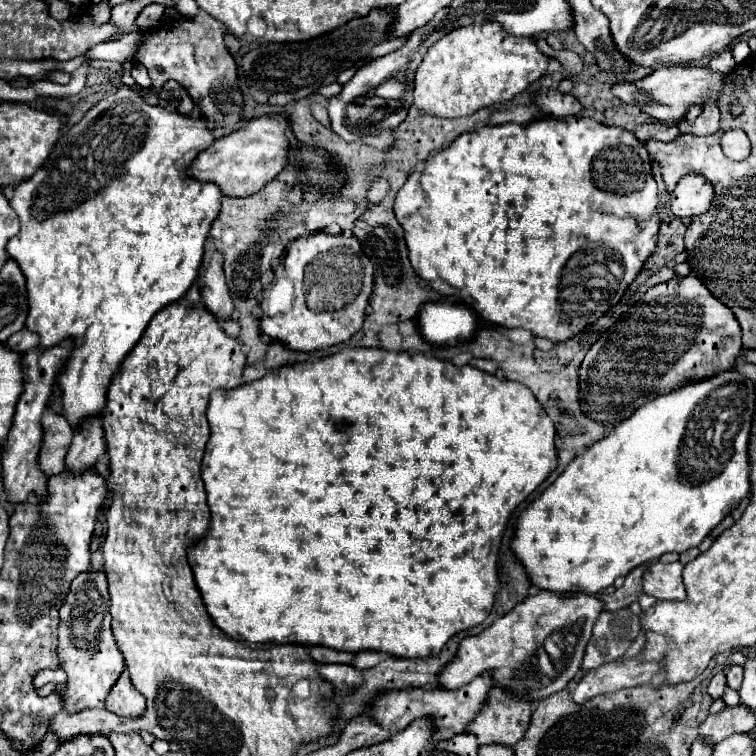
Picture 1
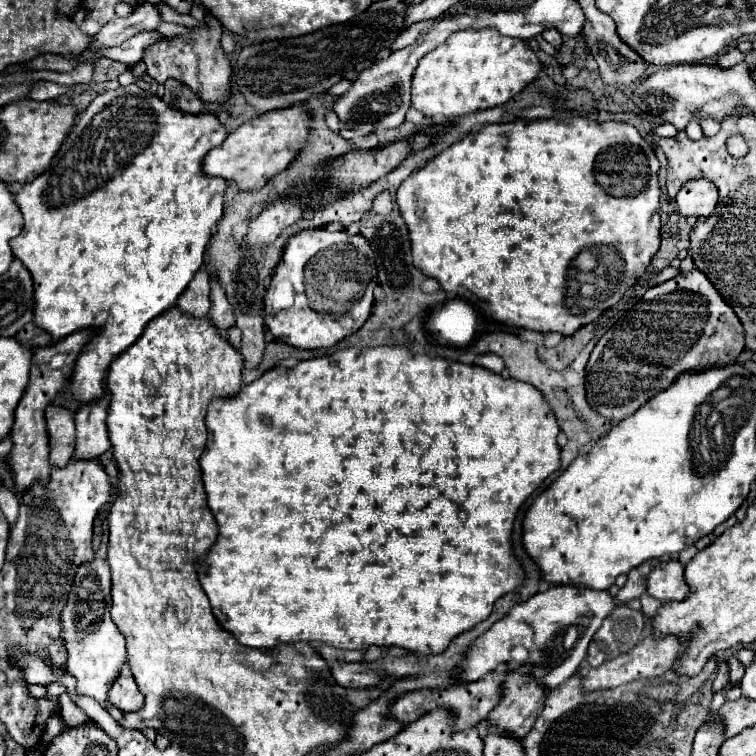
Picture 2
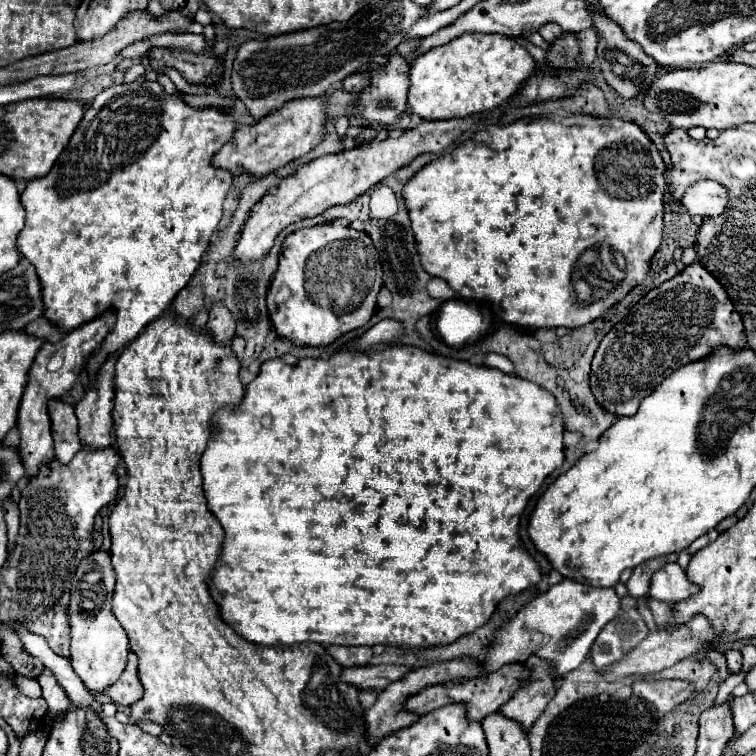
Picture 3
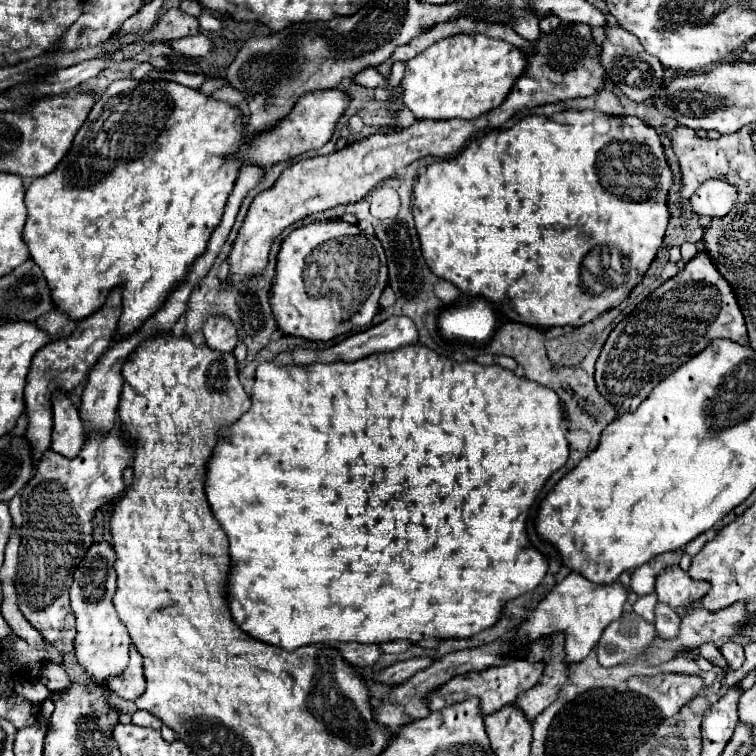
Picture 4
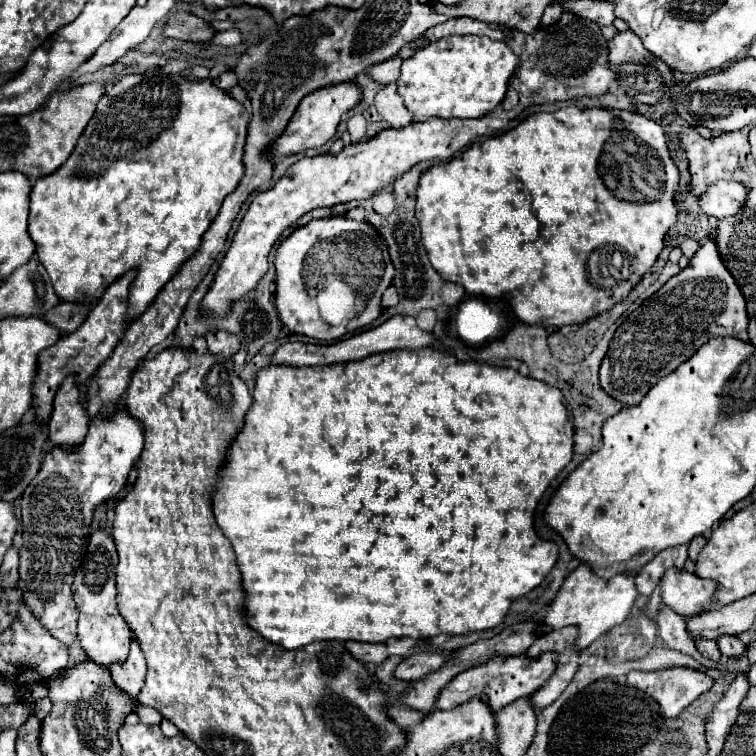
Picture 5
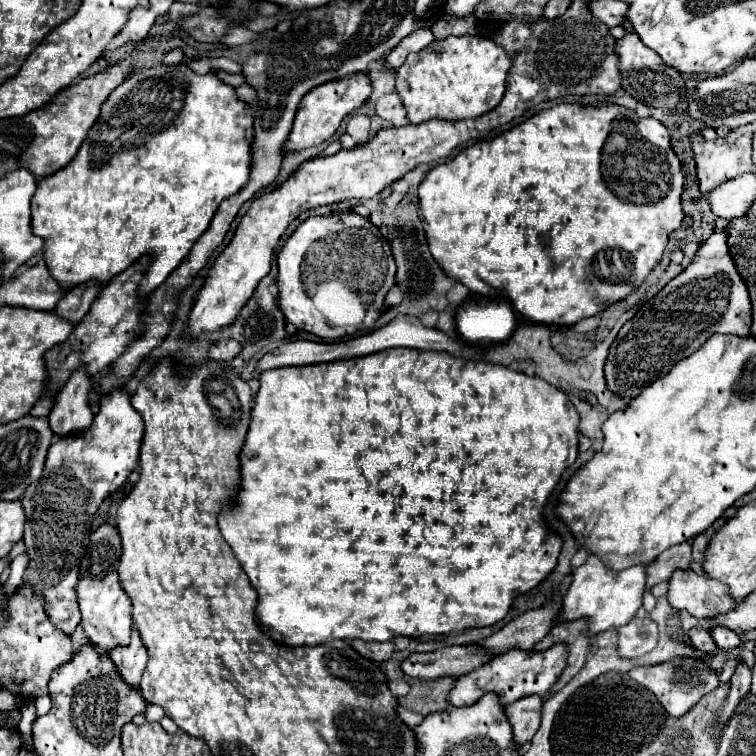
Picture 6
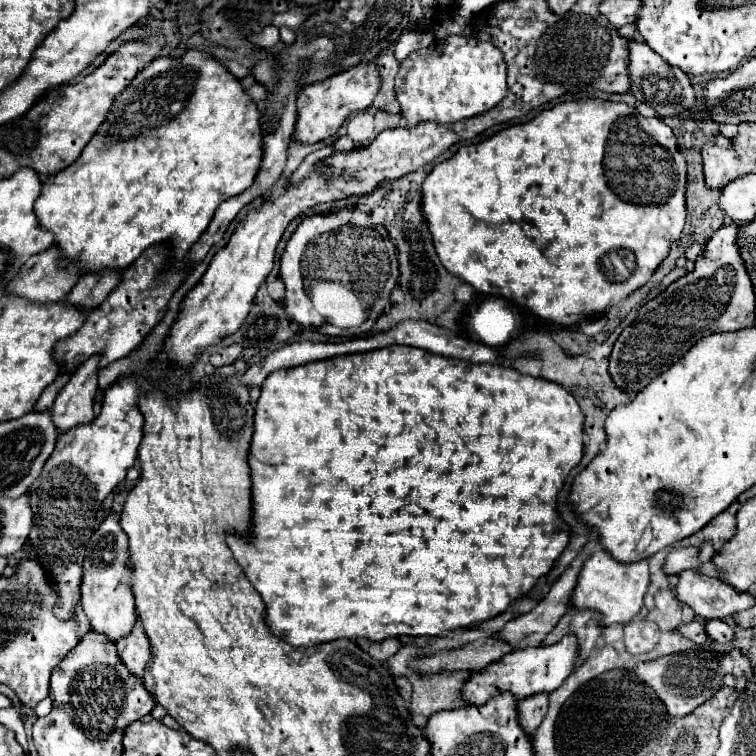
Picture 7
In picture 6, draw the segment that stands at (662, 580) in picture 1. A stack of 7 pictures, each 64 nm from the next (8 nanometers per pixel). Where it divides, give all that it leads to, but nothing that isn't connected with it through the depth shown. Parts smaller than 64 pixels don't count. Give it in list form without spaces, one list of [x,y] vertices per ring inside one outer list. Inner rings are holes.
[[[678,570],[668,578],[666,598],[674,610],[686,610],[698,620],[736,606],[736,600],[728,596],[728,588],[720,580],[698,576],[692,570]]]

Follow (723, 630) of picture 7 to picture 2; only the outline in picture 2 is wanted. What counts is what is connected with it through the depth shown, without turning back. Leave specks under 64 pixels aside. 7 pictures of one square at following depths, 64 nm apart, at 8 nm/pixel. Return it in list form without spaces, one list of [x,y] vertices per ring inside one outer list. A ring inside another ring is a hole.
[[[732,656],[728,660],[728,668],[730,668],[730,684],[732,686],[738,686],[740,680],[742,680],[742,676],[744,676],[744,666],[738,662],[736,656]]]

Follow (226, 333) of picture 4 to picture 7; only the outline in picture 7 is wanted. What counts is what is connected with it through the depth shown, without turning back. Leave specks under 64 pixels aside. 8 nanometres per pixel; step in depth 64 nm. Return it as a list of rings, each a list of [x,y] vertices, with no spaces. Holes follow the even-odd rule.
[[[230,344],[230,346],[214,352],[210,356],[210,362],[212,362],[214,368],[220,368],[220,366],[226,366],[226,364],[232,364],[240,354],[242,354],[242,346],[240,344]]]

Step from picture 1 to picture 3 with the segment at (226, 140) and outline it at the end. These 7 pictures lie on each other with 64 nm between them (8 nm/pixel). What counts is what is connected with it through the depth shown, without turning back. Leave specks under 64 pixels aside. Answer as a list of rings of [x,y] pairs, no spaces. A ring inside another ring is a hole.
[[[300,98],[288,102],[282,108],[264,116],[262,120],[250,126],[240,126],[234,132],[232,140],[212,156],[212,164],[216,168],[228,170],[234,178],[246,172],[254,178],[264,178],[320,144],[320,140],[324,138],[324,120],[326,120],[324,112],[326,112],[324,98]]]

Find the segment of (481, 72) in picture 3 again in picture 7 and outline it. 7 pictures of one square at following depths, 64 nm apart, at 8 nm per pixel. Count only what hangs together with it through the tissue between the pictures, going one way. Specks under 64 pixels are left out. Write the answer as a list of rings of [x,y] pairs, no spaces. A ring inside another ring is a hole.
[[[448,36],[444,40],[434,40],[428,48],[420,48],[412,52],[396,74],[396,98],[402,106],[402,114],[408,126],[416,126],[420,122],[432,120],[440,124],[460,122],[472,116],[478,116],[490,108],[494,108],[506,96],[506,62],[504,54],[492,44],[476,40],[474,36]]]

